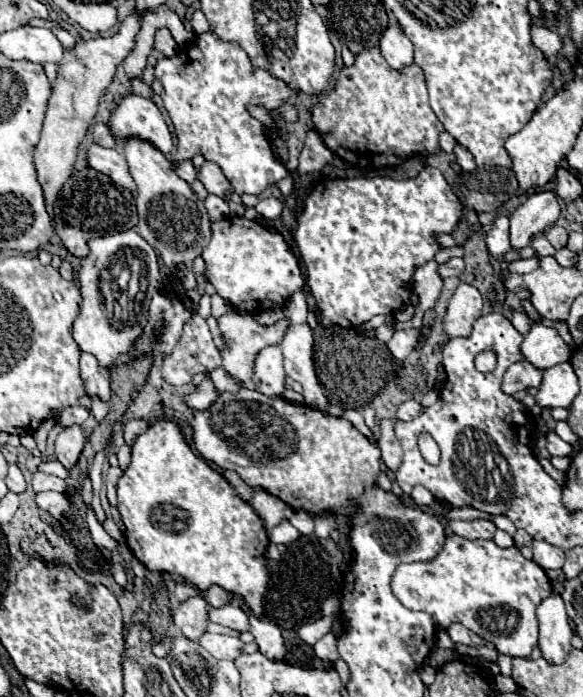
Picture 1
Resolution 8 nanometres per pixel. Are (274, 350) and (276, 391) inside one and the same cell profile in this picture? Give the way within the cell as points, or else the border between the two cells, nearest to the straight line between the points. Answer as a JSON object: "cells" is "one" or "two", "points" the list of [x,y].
{"cells":"one","points":[[275,371]]}

